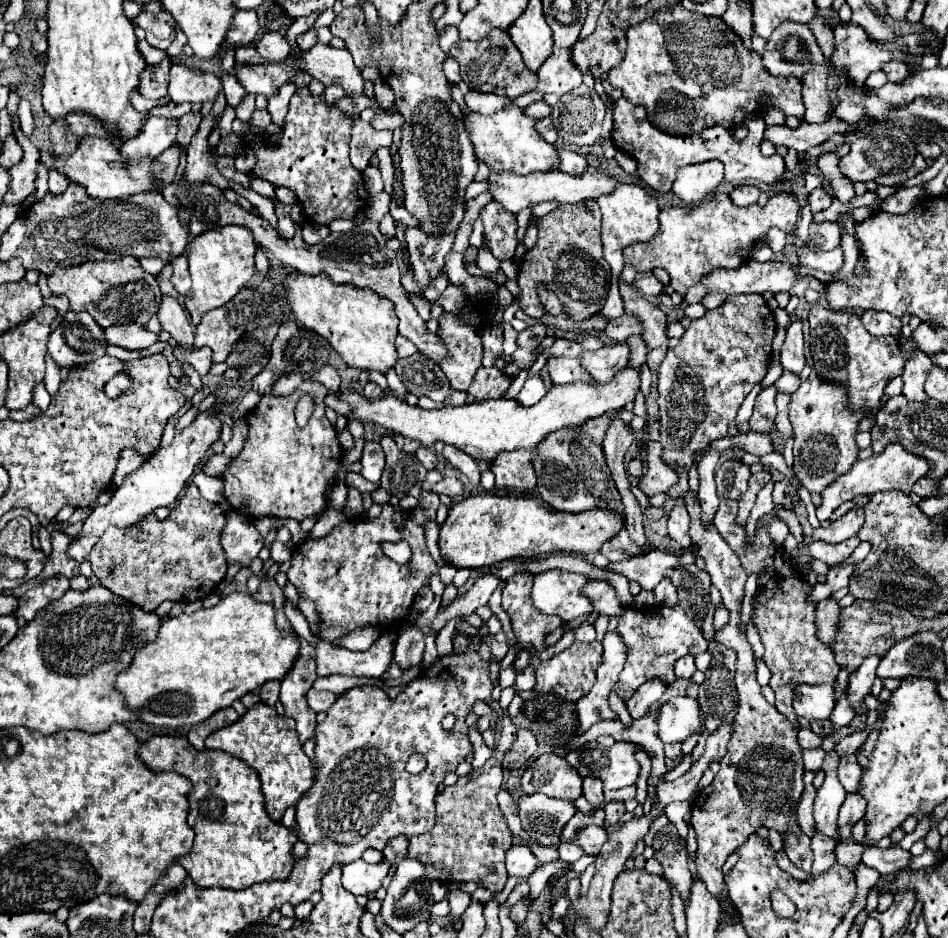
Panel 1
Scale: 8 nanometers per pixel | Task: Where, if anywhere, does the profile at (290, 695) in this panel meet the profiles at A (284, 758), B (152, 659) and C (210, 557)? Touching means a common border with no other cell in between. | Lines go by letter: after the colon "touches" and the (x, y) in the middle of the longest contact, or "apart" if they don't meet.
A: touches (295, 727)
B: touches (295, 658)
C: apart

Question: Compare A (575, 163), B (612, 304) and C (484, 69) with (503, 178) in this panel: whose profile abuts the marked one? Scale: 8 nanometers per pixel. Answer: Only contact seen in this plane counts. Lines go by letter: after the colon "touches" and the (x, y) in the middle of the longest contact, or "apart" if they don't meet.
A: touches (573, 175)
B: touches (609, 193)
C: apart

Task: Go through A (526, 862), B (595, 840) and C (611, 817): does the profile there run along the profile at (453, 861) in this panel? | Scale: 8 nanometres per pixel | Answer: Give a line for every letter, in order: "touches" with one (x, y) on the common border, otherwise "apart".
A: touches (504, 860)
B: apart
C: apart

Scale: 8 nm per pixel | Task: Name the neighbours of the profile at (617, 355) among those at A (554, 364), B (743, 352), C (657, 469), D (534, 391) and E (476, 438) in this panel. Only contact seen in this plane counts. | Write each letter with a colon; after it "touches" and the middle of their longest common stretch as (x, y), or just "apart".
A: touches (585, 369)
B: apart
C: apart
D: apart
E: touches (612, 378)

